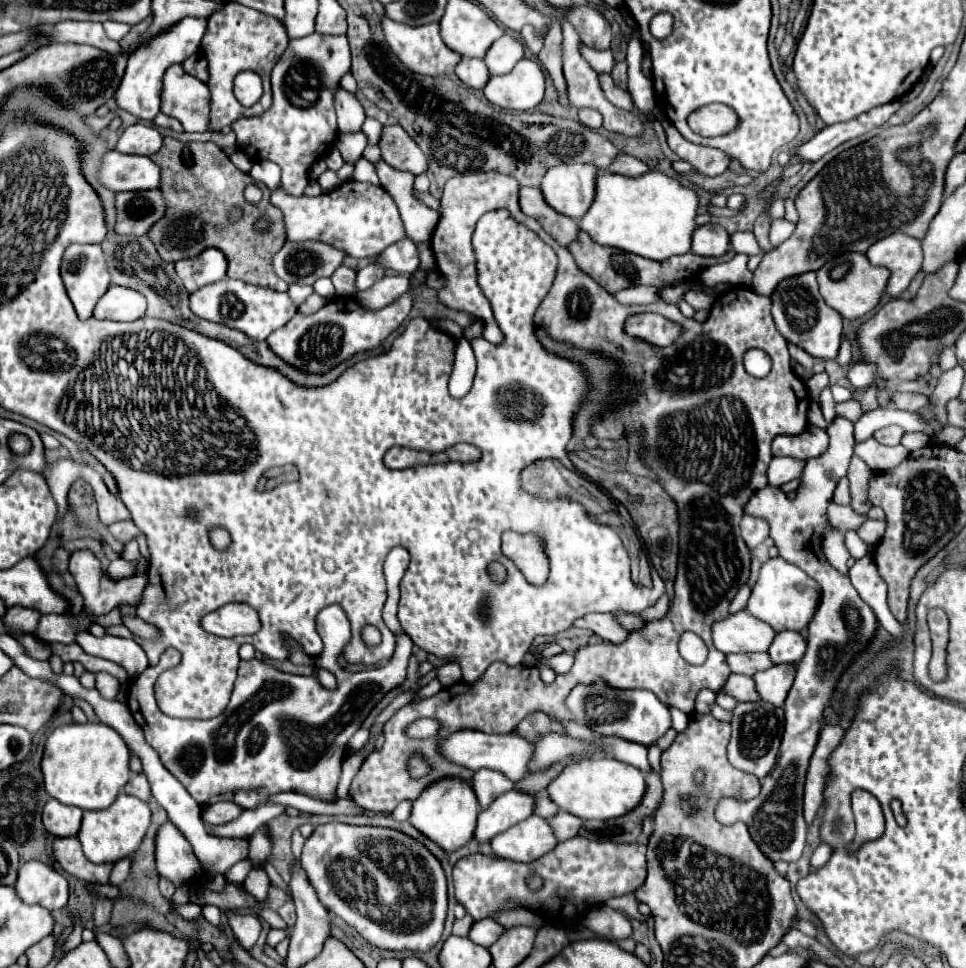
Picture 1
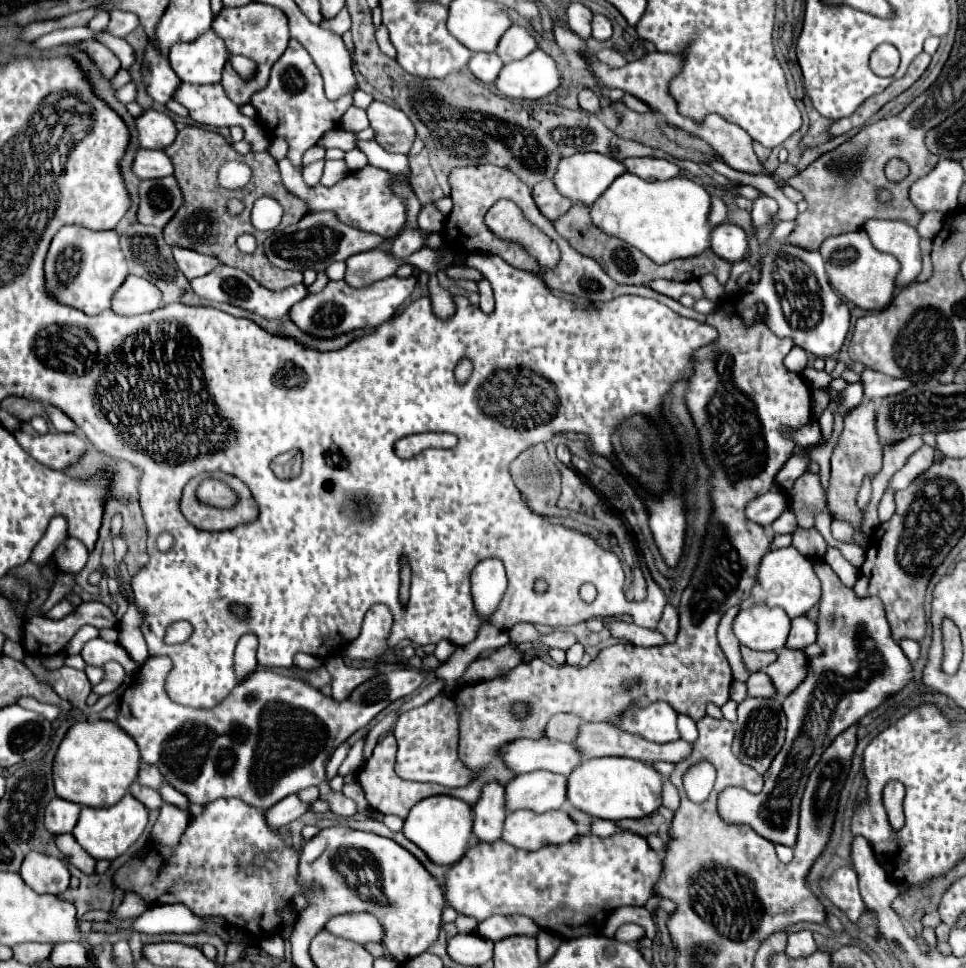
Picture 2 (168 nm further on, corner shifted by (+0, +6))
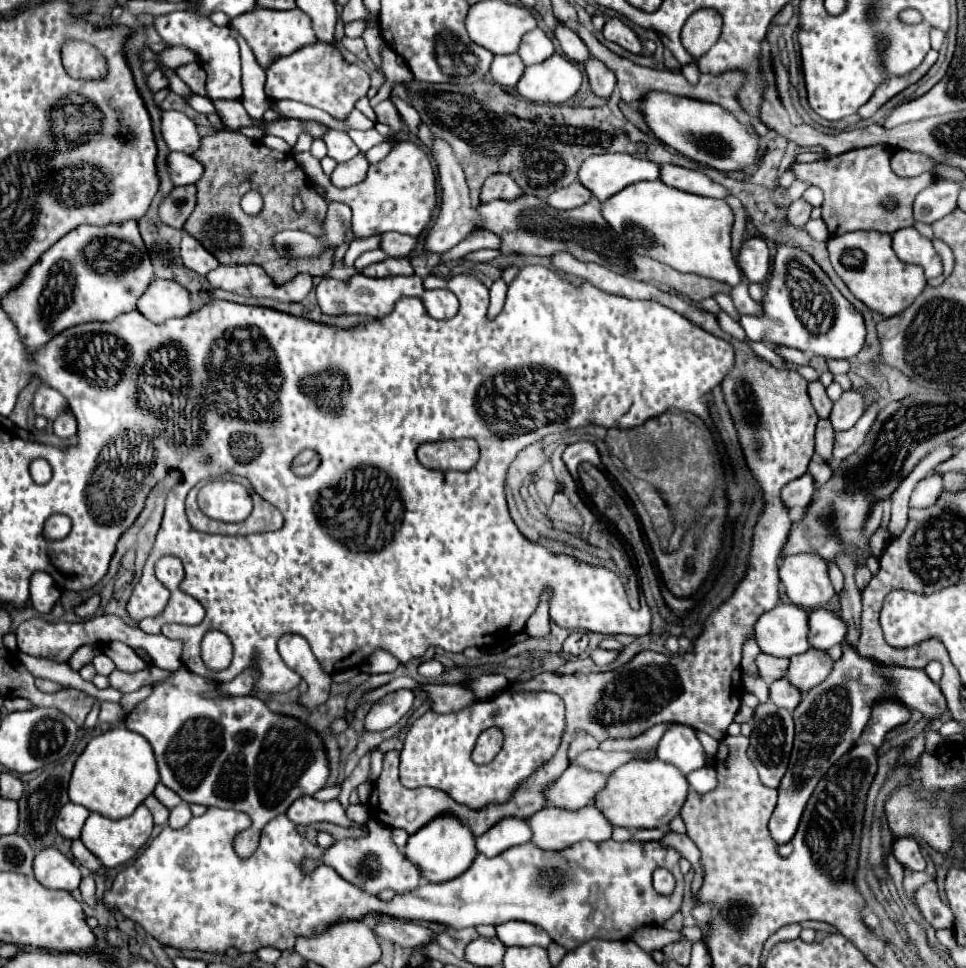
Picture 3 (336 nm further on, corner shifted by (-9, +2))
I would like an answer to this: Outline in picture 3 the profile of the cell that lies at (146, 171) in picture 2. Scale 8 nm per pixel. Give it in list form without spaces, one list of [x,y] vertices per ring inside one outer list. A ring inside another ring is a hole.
[[[170,153],[166,157],[168,175],[174,185],[196,183],[202,175],[202,165],[188,153]]]

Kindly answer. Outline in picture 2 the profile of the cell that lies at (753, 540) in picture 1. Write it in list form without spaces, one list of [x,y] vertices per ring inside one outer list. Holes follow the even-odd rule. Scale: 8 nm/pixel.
[[[773,487],[765,495],[747,505],[747,517],[763,527],[769,527],[789,505],[789,497],[781,487]]]

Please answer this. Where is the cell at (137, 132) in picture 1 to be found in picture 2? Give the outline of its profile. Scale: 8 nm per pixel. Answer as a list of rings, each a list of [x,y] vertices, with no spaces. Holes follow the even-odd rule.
[[[153,109],[145,111],[137,119],[137,131],[143,149],[165,149],[177,137],[175,121],[167,113],[153,111]]]

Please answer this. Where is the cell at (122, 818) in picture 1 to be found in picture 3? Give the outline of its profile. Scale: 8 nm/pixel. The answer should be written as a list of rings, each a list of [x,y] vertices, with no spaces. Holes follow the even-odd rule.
[[[142,803],[142,805],[136,807],[136,811],[130,817],[124,817],[124,819],[118,819],[118,821],[102,817],[100,813],[90,813],[90,819],[86,819],[86,825],[82,829],[80,839],[102,861],[102,865],[118,867],[118,865],[128,863],[136,855],[136,851],[148,841],[152,827],[154,827],[152,815],[150,815],[148,807]]]

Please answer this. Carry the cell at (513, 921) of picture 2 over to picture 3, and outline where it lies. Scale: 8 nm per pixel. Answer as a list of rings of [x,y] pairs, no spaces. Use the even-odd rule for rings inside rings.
[[[508,921],[496,927],[496,937],[502,939],[506,947],[510,945],[538,945],[548,947],[552,939],[540,927],[526,921]]]

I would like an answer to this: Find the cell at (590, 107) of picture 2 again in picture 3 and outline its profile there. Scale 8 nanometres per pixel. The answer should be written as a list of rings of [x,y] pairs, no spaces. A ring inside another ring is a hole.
[[[594,57],[590,61],[586,61],[586,73],[588,73],[590,89],[594,91],[594,95],[602,97],[602,99],[608,99],[610,93],[614,91],[614,85],[616,85],[614,73],[610,73],[608,67]]]

